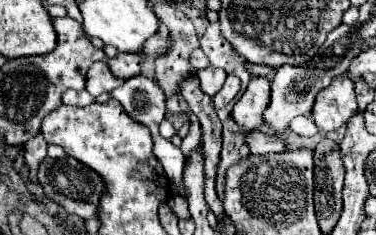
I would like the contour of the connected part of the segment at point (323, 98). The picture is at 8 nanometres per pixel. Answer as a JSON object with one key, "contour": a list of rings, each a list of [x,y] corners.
{"contour":[[[341,74],[325,90],[317,94],[315,100],[315,124],[319,130],[337,130],[349,122],[357,112],[353,80],[347,74]]]}

